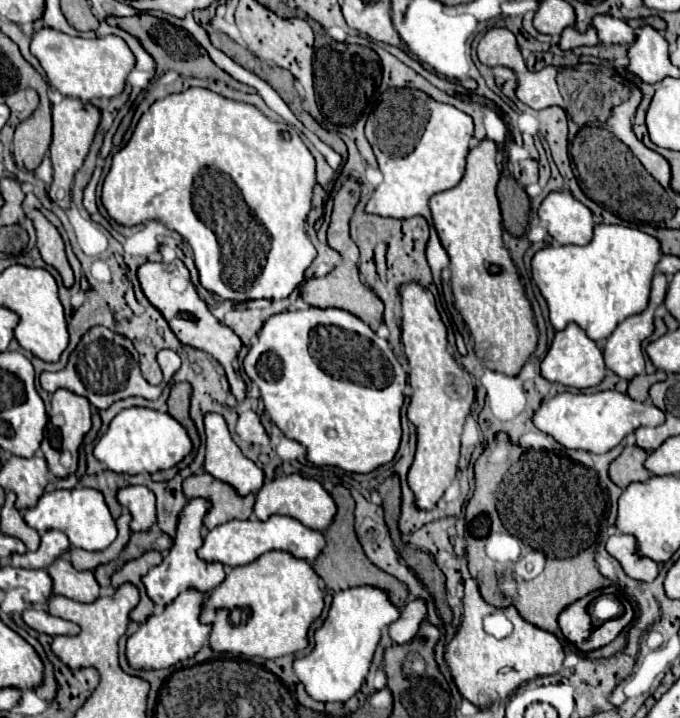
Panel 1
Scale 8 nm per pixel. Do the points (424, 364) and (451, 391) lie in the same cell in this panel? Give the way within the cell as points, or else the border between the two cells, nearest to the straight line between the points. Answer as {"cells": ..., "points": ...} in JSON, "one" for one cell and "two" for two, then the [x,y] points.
{"cells":"one","points":[[439,374]]}

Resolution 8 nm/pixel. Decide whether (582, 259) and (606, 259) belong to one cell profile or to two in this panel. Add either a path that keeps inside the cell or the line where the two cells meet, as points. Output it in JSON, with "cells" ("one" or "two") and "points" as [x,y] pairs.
{"cells":"one","points":[[595,256]]}

